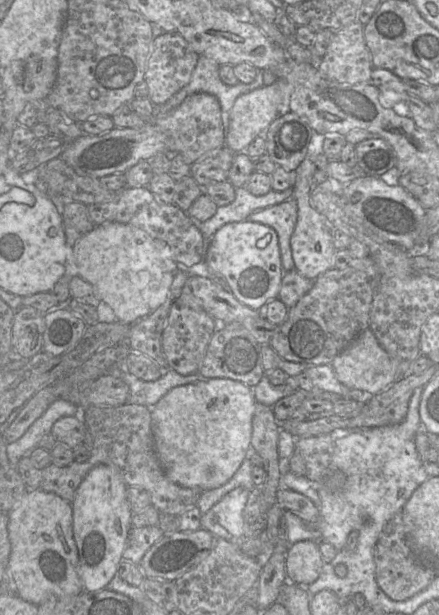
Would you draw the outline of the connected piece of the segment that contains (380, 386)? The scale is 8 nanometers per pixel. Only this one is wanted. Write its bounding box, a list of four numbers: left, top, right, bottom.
[331,328,399,395]

